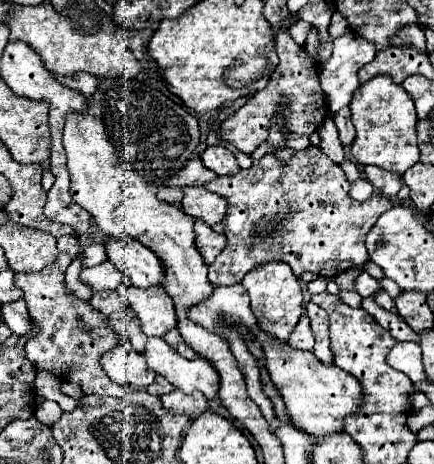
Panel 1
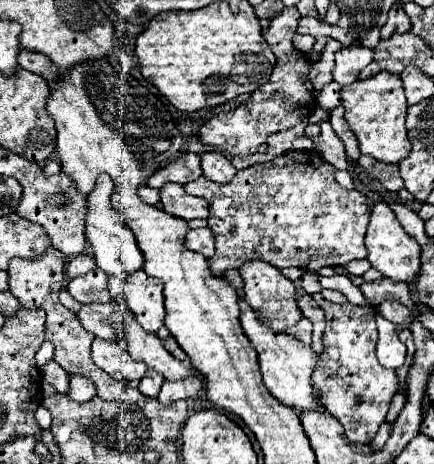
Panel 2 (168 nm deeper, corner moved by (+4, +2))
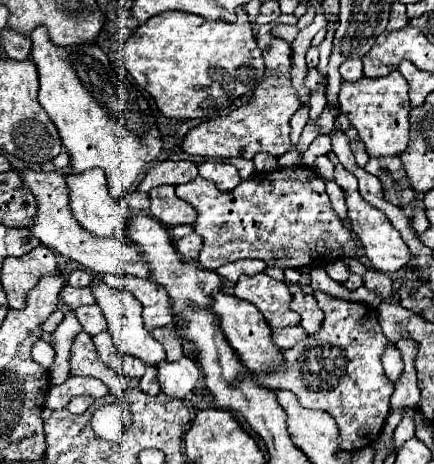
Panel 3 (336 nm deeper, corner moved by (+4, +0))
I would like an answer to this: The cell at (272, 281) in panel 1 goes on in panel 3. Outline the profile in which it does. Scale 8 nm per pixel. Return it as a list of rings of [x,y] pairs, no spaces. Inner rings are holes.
[[[265,272],[255,276],[241,276],[235,284],[235,296],[255,304],[271,328],[297,326],[299,314],[289,308],[291,292],[287,282],[273,280]]]

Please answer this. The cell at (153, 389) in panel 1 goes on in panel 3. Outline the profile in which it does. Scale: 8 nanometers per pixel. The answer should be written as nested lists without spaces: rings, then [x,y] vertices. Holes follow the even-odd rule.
[[[147,366],[143,378],[139,380],[139,388],[149,394],[149,396],[157,396],[161,392],[159,382],[157,382],[157,368],[155,366]]]

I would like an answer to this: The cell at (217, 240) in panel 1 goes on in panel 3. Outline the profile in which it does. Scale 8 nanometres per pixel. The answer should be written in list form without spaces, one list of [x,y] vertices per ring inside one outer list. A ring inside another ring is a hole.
[[[195,232],[175,242],[177,252],[179,252],[181,256],[185,256],[187,260],[197,260],[197,254],[201,252],[201,246],[203,246],[203,244],[201,244],[201,238],[199,238],[199,234],[195,234]]]

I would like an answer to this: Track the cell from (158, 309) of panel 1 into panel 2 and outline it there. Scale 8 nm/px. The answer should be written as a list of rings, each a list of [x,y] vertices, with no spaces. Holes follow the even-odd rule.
[[[143,270],[133,272],[125,284],[125,298],[129,310],[135,314],[137,322],[147,332],[157,332],[163,326],[165,304],[163,304],[163,284],[159,278],[147,276]]]

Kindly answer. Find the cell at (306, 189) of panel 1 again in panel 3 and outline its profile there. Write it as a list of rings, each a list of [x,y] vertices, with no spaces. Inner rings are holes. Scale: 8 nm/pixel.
[[[285,166],[271,172],[257,172],[255,176],[241,180],[239,186],[231,192],[217,190],[213,182],[197,176],[193,182],[181,184],[175,188],[177,196],[189,202],[197,210],[197,220],[193,224],[195,232],[203,238],[203,248],[199,254],[199,264],[205,270],[217,270],[227,262],[241,258],[259,258],[267,266],[287,268],[327,268],[327,264],[349,256],[361,262],[357,240],[345,222],[331,208],[329,196],[325,192],[325,180],[309,166]]]

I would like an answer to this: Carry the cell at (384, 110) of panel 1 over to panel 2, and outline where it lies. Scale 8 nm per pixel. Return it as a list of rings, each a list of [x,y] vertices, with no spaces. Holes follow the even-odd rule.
[[[379,72],[373,78],[357,80],[341,90],[345,120],[349,122],[351,130],[359,140],[361,154],[373,156],[387,164],[397,164],[411,152],[411,142],[405,130],[405,114],[407,114],[407,100],[403,94],[401,78],[389,72]]]

